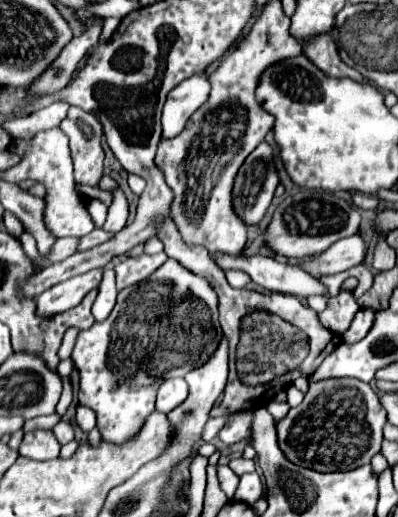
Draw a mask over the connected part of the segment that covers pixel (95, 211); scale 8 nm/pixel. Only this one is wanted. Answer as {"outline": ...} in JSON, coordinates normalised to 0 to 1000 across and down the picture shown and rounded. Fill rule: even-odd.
{"outline":[[[226,387],[226,391],[221,391],[221,410],[226,410],[231,429],[241,433],[241,441],[251,441],[251,437],[261,433],[261,422],[266,422],[271,402],[266,402],[251,387]]]}

